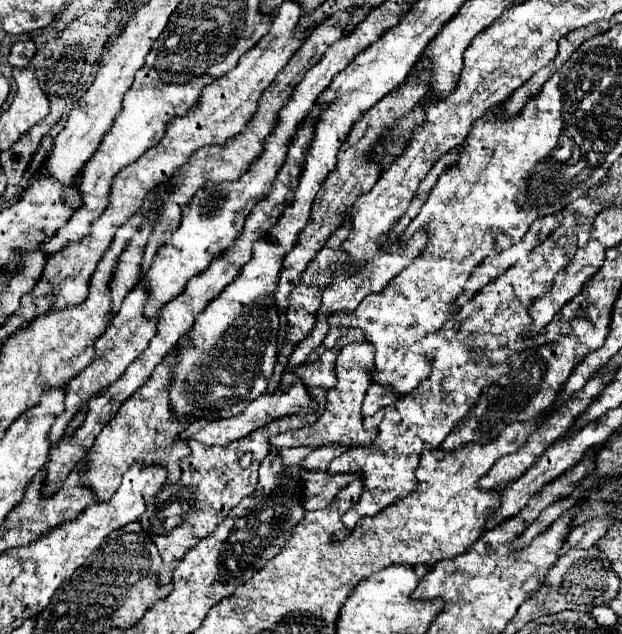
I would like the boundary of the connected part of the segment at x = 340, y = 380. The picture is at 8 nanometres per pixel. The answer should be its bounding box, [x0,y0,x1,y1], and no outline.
[279,343,375,447]

